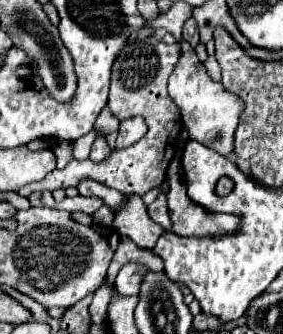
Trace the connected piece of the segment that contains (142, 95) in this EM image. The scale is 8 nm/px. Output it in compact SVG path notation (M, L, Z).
M142 38L138 42L130 42L126 46L126 54L122 52L118 56L118 60L114 62L108 106L110 106L112 114L118 116L120 120L132 118L132 116L144 116L144 120L148 124L148 132L142 138L142 146L128 146L121 150L112 150L108 160L104 160L102 166L96 166L96 162L92 162L92 160L84 160L84 162L72 160L64 170L56 168L44 180L30 182L28 186L20 188L18 192L28 198L28 194L34 190L50 190L52 192L56 188L78 186L78 182L86 176L92 180L98 180L110 188L116 188L124 194L132 192L132 194L142 196L148 190L152 190L154 186L158 186L166 176L166 168L172 160L174 144L176 144L176 138L178 138L180 126L182 126L180 108L176 108L176 104L172 104L172 98L166 92L168 76L172 74L172 68L176 66L176 60L180 60L180 56L182 56L182 52L180 52L178 42L172 46L166 46L164 42L160 42L156 38Z

